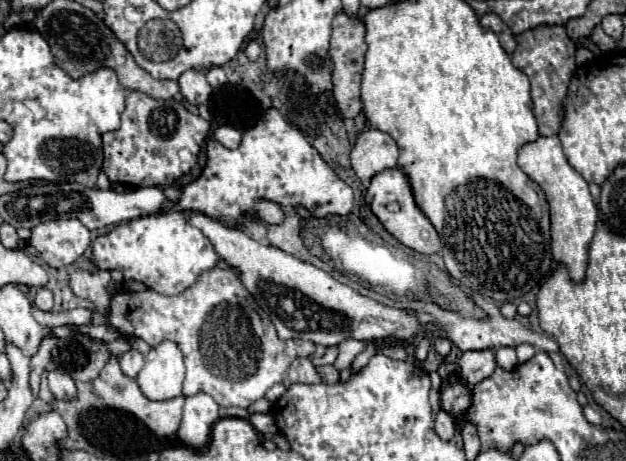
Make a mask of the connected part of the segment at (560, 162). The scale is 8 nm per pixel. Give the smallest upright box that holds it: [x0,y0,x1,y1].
[518,136,598,282]

